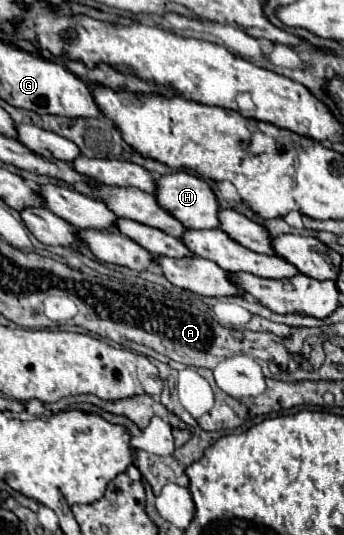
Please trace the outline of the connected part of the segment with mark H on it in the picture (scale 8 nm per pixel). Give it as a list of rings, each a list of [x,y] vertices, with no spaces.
[[[185,170],[169,174],[169,176],[161,176],[157,180],[157,200],[163,208],[167,208],[177,220],[181,220],[187,228],[219,228],[219,220],[217,220],[217,212],[219,212],[219,202],[217,196],[213,192],[213,188],[199,176],[189,174]]]

